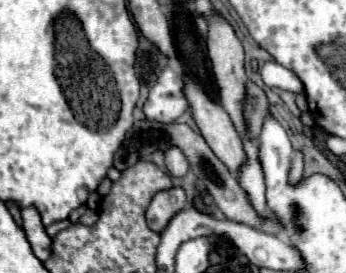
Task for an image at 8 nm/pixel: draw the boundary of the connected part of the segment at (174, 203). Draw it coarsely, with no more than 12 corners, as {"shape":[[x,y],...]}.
{"shape":[[178,186],[160,190],[146,222],[162,232],[170,218],[186,206],[186,192]]}

